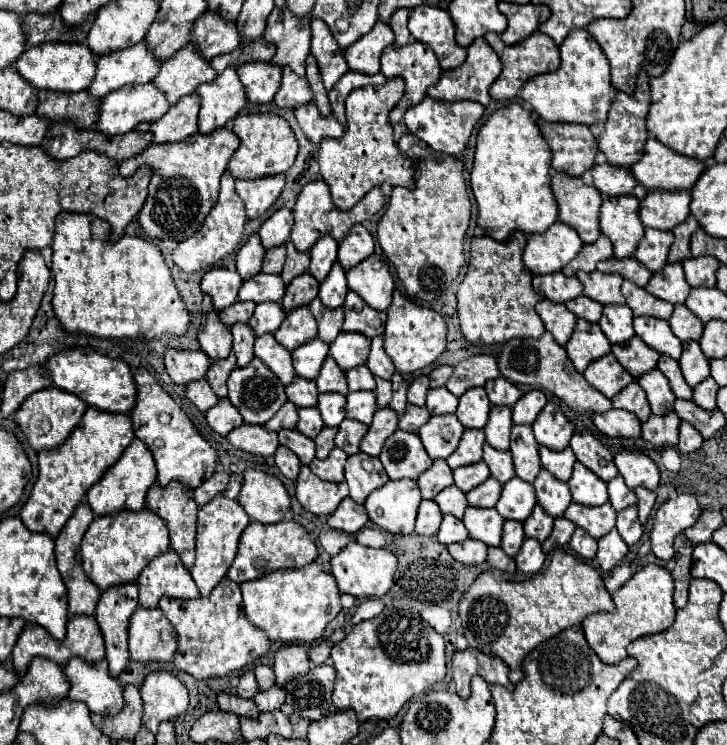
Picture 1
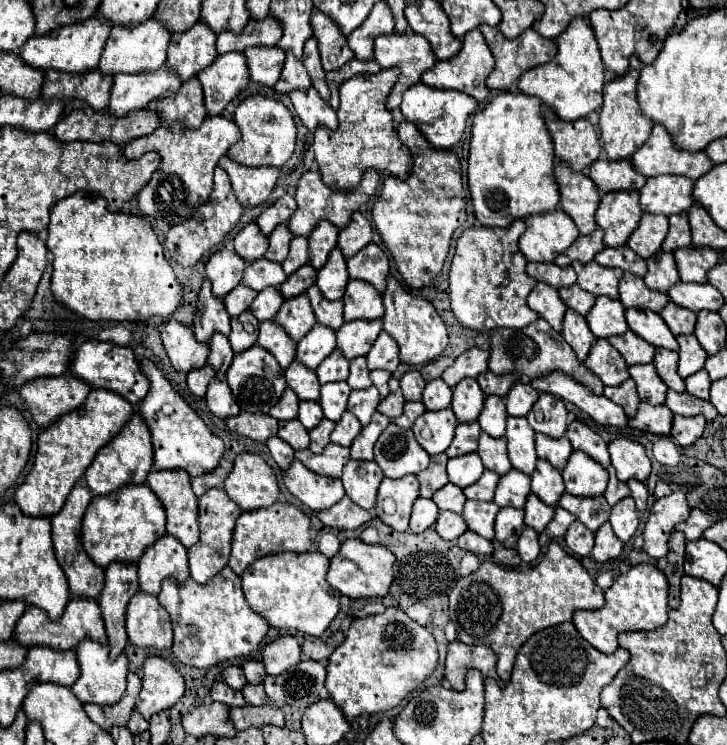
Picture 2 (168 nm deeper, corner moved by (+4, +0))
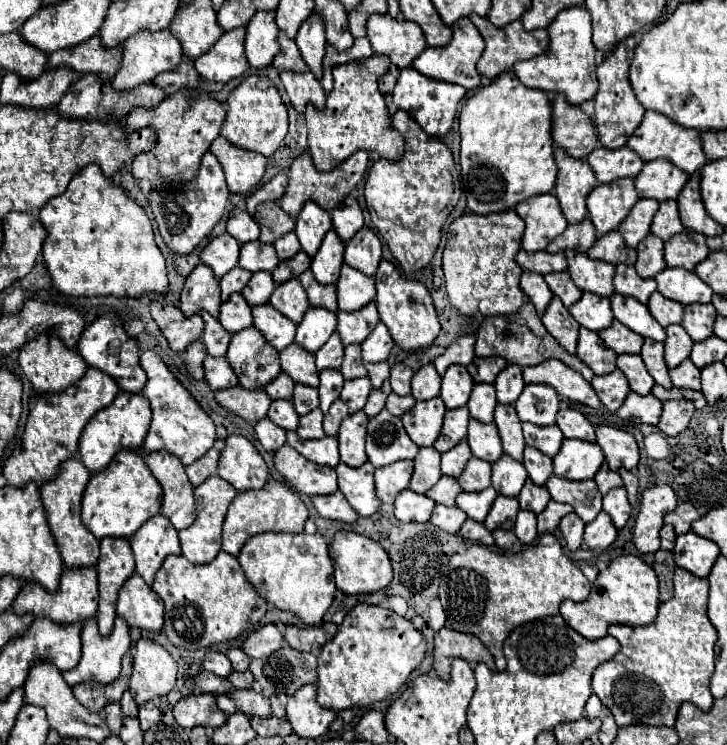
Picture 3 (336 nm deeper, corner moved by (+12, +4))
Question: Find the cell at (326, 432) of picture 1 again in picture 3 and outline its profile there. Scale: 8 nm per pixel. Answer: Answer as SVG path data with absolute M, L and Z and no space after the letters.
M314 409L308 415L302 415L300 425L296 429L298 435L302 439L320 439L320 437L324 437L326 433L322 429L322 417L324 417L324 413L320 409Z

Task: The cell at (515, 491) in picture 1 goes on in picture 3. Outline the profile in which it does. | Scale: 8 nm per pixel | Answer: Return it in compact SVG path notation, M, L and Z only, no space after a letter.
M502 455L498 461L492 463L492 487L496 487L500 495L516 497L524 487L526 477L528 475L524 465L508 455Z

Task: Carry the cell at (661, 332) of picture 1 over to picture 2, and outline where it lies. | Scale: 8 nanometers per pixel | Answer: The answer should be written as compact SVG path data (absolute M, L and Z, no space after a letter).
M628 309L626 311L626 321L628 321L628 327L638 337L648 341L650 345L670 349L670 351L678 351L676 337L672 335L672 331L668 331L668 325L664 323L664 319L658 313Z

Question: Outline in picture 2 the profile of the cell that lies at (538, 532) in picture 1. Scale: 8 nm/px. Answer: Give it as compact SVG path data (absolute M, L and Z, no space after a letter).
M530 493L526 507L524 507L524 513L526 513L526 517L524 517L526 527L532 527L538 533L542 533L554 515L554 507L544 505L534 493Z

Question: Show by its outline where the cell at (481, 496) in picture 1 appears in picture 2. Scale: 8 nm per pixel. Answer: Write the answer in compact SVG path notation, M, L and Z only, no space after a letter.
M484 471L482 479L470 487L464 489L466 499L476 499L476 501L492 501L494 499L494 489L498 485L500 475L496 475L494 471Z

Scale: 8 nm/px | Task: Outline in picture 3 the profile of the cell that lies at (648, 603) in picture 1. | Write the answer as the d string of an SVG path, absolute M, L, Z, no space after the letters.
M620 555L616 557L604 571L598 573L592 583L592 591L586 601L562 601L560 615L564 621L576 629L586 639L600 639L606 635L612 623L622 625L648 625L656 619L658 611L658 579L650 565L646 565L636 555Z

